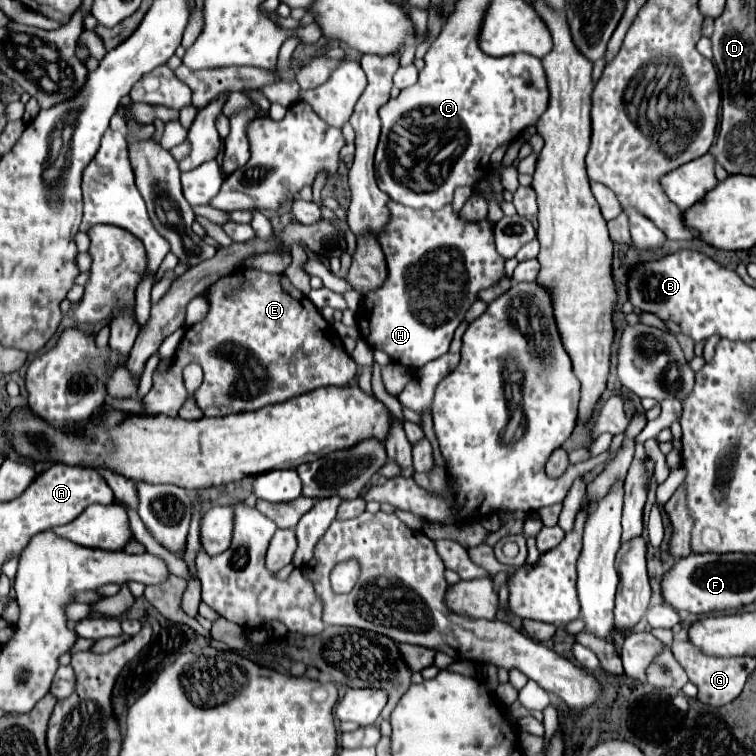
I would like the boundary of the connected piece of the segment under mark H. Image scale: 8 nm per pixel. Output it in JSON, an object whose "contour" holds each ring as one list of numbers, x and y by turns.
{"contour":[[391,201,389,211,391,211,391,221,387,225,387,231,379,237,379,243,387,259,389,275,381,289,365,295,363,305,357,311,357,325,361,337,369,343,371,349,385,351,399,365,419,369,425,363,449,351,453,333,463,321,471,303,477,299,477,291,491,287,503,277,505,259,495,251,493,229,489,221,483,223,461,221,453,213,451,205,439,211,431,211,431,209,411,209]]}

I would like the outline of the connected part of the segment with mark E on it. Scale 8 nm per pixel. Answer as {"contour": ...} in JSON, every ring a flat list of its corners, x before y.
{"contour":[[239,269,219,283,211,285,209,291,209,313,203,321,191,325,183,335,169,371,153,373,153,389,143,397,143,413,147,415,169,415,177,417,177,411,185,403,183,367,189,363,199,363,203,369,203,383,195,391,193,399,201,407,203,415,225,417,229,413,255,411,271,403,283,403,291,397,309,393,317,387,347,385,357,375,357,365,343,349,343,343,329,325,319,309,303,295,285,275,273,275,261,269]]}

